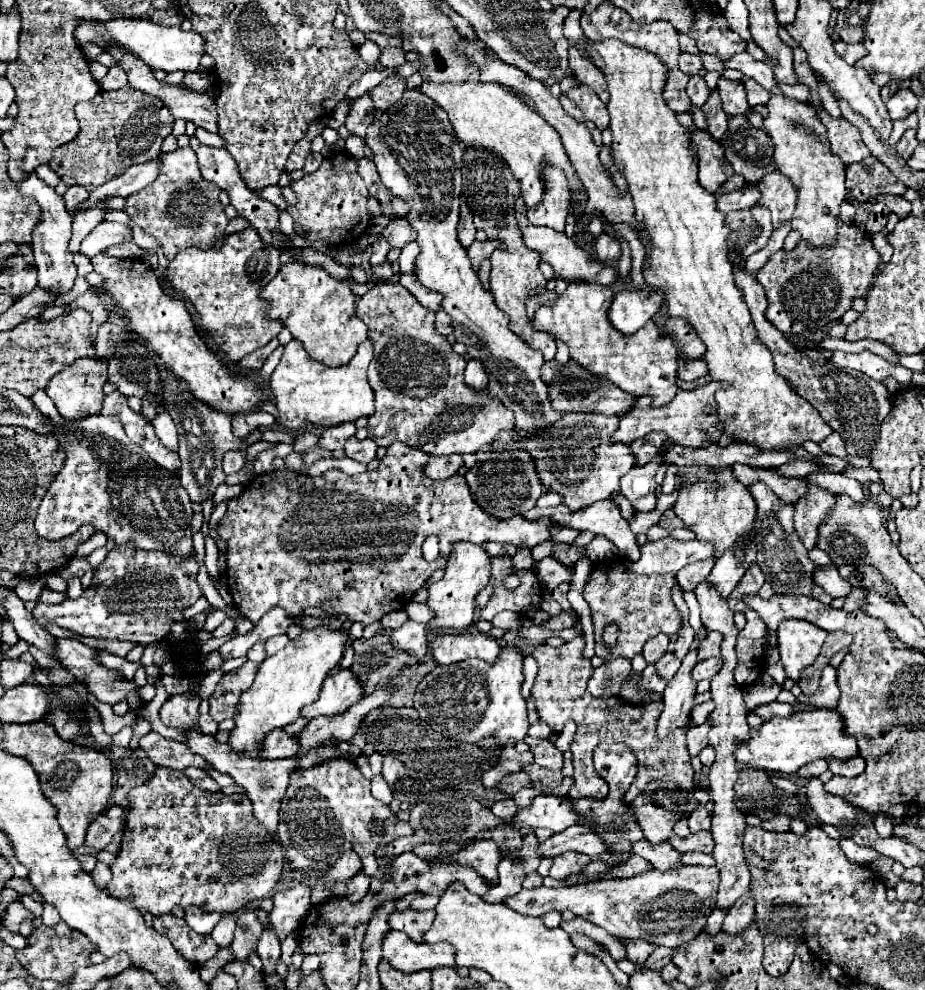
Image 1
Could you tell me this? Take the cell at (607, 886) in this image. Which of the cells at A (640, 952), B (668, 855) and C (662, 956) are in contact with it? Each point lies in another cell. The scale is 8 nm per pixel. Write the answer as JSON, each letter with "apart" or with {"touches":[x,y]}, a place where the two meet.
{"A":{"touches":[639,938]},"B":{"touches":[666,869]},"C":{"touches":[665,946]}}

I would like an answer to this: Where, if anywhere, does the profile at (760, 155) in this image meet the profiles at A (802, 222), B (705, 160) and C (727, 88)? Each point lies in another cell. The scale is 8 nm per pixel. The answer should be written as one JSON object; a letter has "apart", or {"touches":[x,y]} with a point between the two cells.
{"A":{"touches":[772,158]},"B":{"touches":[726,158]},"C":{"touches":[737,115]}}

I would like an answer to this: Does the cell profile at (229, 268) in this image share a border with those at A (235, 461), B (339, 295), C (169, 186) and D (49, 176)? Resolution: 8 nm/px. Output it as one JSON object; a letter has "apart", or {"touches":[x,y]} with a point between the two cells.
{"A":"apart","B":{"touches":[266,303]},"C":{"touches":[191,248]},"D":"apart"}

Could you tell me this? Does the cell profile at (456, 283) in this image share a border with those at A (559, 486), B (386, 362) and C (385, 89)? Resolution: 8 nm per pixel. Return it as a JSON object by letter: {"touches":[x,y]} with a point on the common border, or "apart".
{"A":{"touches":[544,429]},"B":{"touches":[503,405]},"C":{"touches":[395,102]}}

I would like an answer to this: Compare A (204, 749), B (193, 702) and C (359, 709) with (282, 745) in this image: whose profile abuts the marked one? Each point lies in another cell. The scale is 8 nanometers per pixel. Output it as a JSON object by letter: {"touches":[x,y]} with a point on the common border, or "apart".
{"A":{"touches":[278,758]},"B":"apart","C":{"touches":[298,743]}}

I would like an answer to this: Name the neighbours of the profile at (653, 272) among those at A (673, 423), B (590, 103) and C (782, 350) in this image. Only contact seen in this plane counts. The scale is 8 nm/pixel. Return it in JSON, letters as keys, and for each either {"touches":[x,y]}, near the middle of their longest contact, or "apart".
{"A":{"touches":[716,403]},"B":{"touches":[608,115]},"C":{"touches":[772,355]}}

